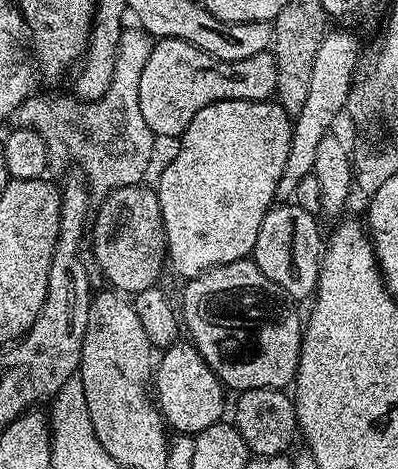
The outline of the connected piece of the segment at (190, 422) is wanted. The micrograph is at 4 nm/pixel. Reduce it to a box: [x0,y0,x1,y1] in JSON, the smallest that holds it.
[153,341,227,435]

